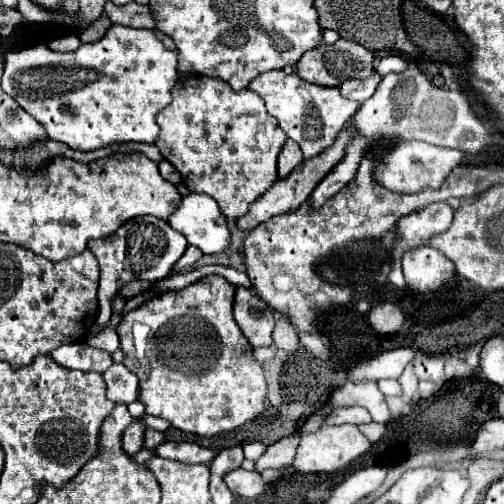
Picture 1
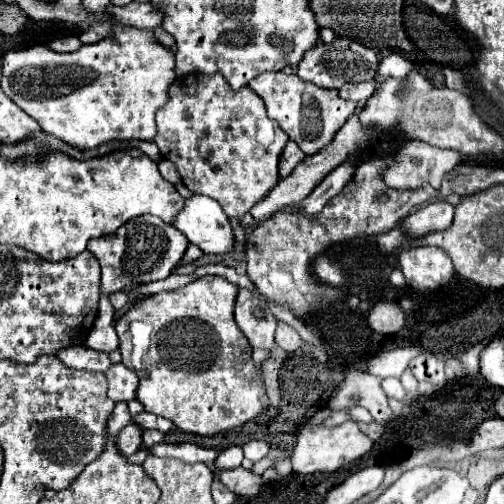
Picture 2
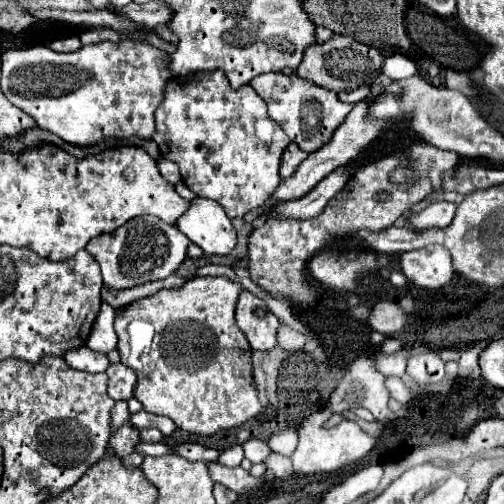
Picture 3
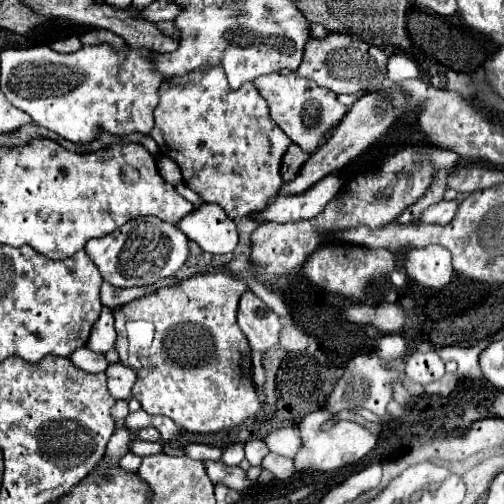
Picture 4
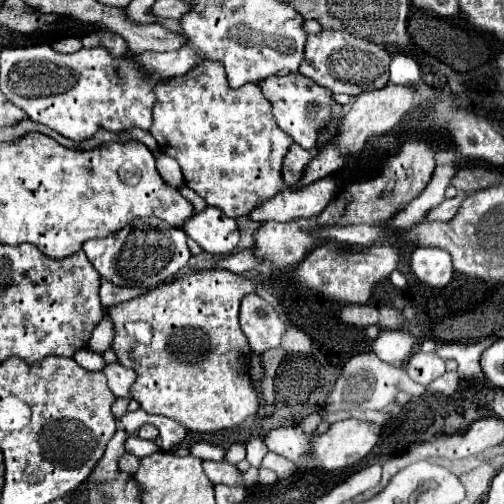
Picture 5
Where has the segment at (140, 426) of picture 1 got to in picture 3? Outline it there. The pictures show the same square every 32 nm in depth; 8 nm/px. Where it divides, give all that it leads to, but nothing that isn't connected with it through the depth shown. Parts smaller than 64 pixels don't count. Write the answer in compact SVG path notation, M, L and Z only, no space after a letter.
M126 424L122 426L112 438L110 438L110 448L118 458L124 458L128 454L132 454L136 450L136 446L140 444L140 432L138 428Z

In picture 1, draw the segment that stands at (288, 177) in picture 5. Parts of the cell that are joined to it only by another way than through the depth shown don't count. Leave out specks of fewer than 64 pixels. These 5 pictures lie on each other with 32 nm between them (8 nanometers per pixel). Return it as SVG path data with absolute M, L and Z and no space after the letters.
M286 140L284 148L280 150L280 156L278 156L278 176L286 178L302 160L304 160L304 156L300 152L300 146L292 144L292 140Z

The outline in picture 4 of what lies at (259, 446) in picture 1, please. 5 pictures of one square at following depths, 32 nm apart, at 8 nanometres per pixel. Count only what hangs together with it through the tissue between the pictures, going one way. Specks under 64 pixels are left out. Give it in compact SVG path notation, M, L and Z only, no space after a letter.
M248 440L248 442L244 444L244 448L246 448L246 460L248 460L252 466L258 466L258 464L264 460L264 456L270 452L264 440Z

